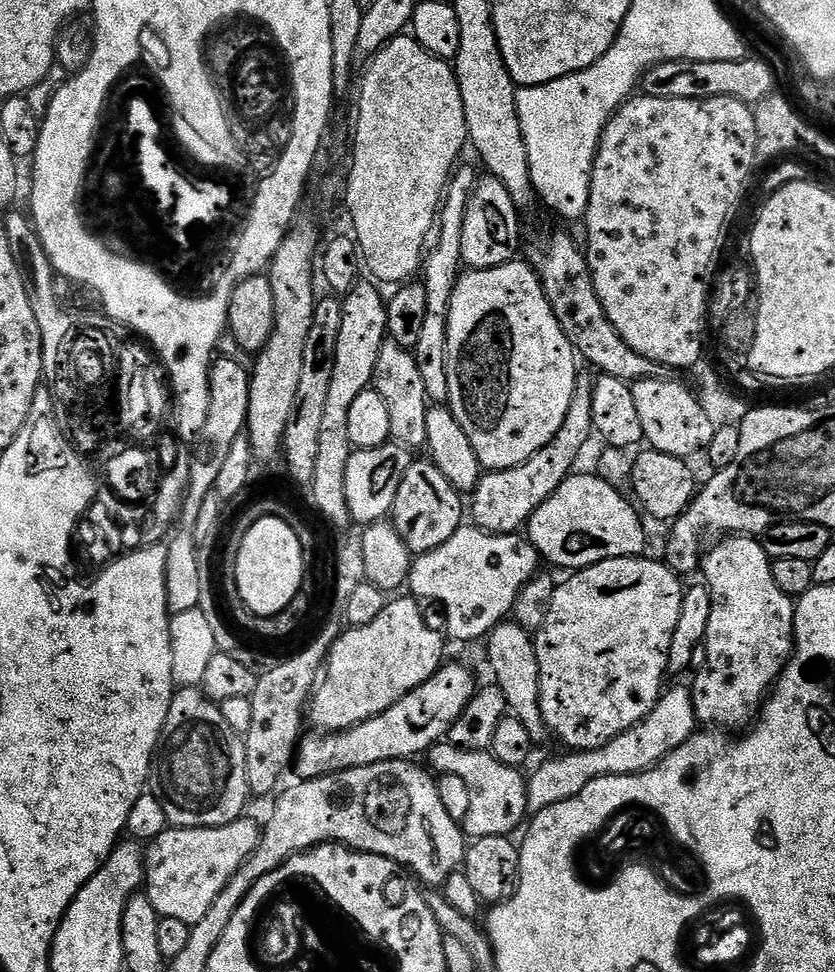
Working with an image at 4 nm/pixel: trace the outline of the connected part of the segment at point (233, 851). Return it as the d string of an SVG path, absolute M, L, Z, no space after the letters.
M241 818L217 828L173 828L147 845L144 858L146 895L160 917L178 918L193 925L206 915L214 898L226 890L226 884L254 854L260 842L261 825Z

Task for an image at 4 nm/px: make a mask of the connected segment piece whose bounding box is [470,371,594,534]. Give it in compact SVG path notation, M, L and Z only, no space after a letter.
M581 371L576 377L574 398L570 402L570 410L566 410L566 422L562 422L562 430L554 434L554 438L538 454L534 454L526 462L516 468L507 468L501 472L485 471L470 494L470 520L475 527L484 532L494 534L516 534L527 525L528 520L562 486L567 476L573 475L576 459L584 452L588 439L593 439L592 426L592 385L594 376L591 371Z

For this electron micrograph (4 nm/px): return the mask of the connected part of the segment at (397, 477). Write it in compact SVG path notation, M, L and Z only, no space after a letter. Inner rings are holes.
M391 442L377 448L361 448L353 451L350 462L346 462L346 506L351 523L359 526L381 523L391 513L394 498L398 494L398 486L402 486L402 478L406 470L414 462L413 453L400 444Z

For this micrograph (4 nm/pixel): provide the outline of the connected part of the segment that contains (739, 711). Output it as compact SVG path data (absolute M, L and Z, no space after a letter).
M728 534L717 540L720 541L702 556L702 580L710 594L710 622L706 622L703 642L706 650L705 668L694 672L690 687L696 718L701 725L723 730L728 734L740 734L757 717L760 705L791 655L796 635L796 606L793 597L778 590L778 582L774 582L772 573L773 559L766 554L759 539Z

